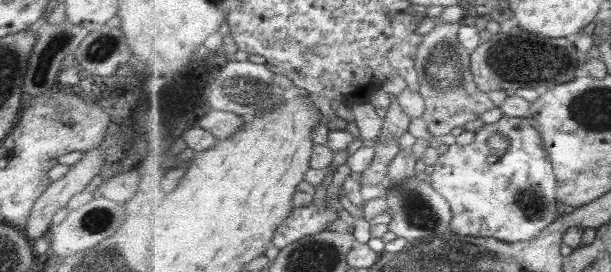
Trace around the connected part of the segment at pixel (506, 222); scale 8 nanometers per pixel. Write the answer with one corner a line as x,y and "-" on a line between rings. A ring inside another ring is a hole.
504,115
499,121
477,131
477,141
469,146
455,143
446,154
439,156
430,180
439,192
446,196
455,212
453,231
463,236
484,236
510,243
534,241
547,227
563,215
559,204
559,178
555,164
547,152
543,130
539,120
531,116
511,117
-
501,134
511,144
506,154
495,154
489,149
489,140

